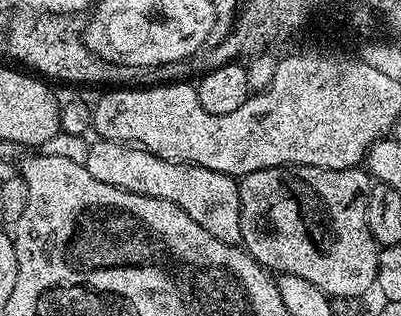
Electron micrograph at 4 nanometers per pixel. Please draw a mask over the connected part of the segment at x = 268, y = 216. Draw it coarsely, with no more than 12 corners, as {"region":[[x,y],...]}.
{"region":[[364,169],[239,182],[241,241],[330,299],[377,284]]}

